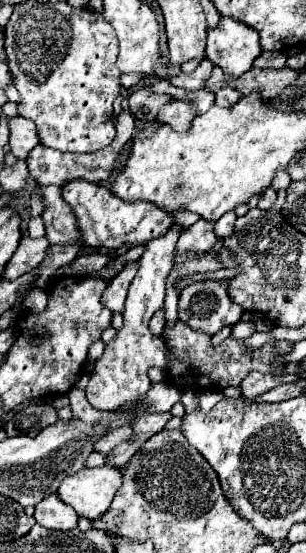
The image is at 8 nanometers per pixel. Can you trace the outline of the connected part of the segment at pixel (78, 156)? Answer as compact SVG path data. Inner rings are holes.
M123 109L116 117L116 135L115 141L104 149L101 149L95 153L71 153L61 152L57 149L51 149L51 147L45 147L45 145L37 145L29 157L27 157L27 165L29 165L29 175L37 181L37 183L43 183L43 185L61 185L69 179L77 179L77 177L83 177L87 181L93 181L93 183L101 183L101 181L111 181L111 173L115 169L115 161L119 159L119 153L121 149L125 147L125 143L133 137L133 127L135 127L135 119L133 115Z

